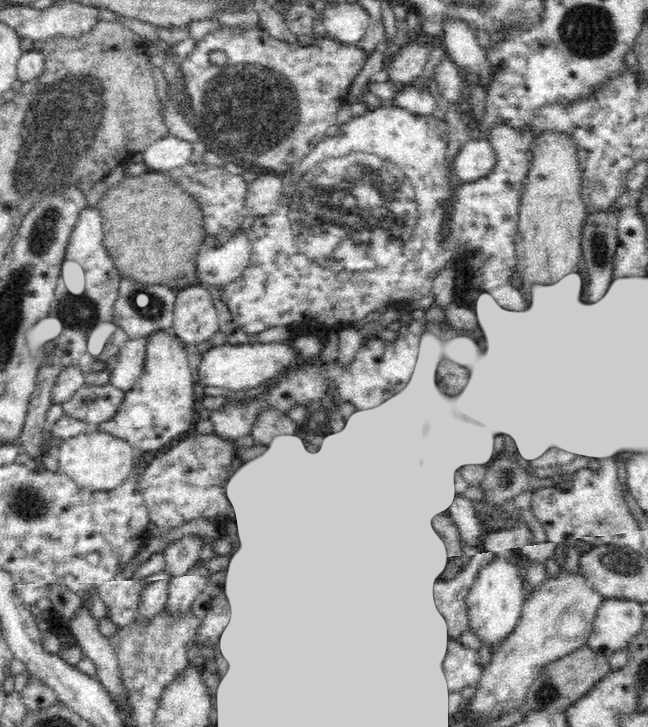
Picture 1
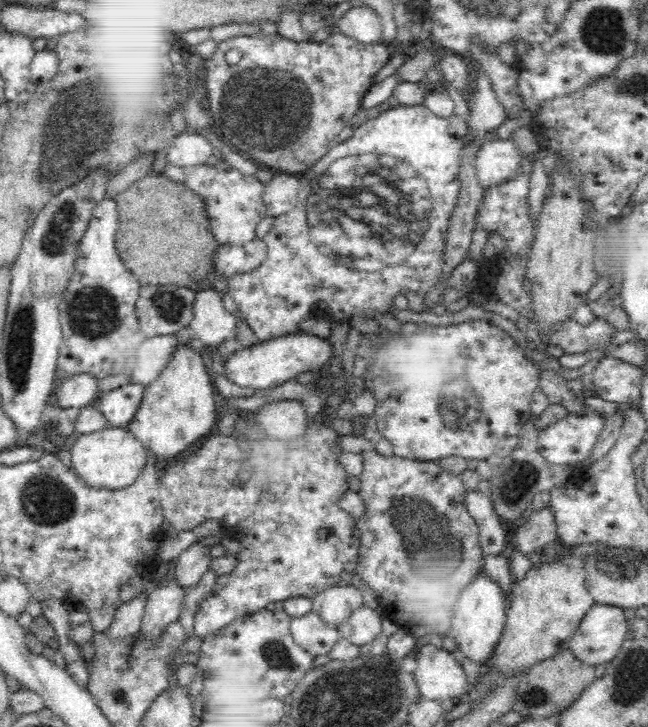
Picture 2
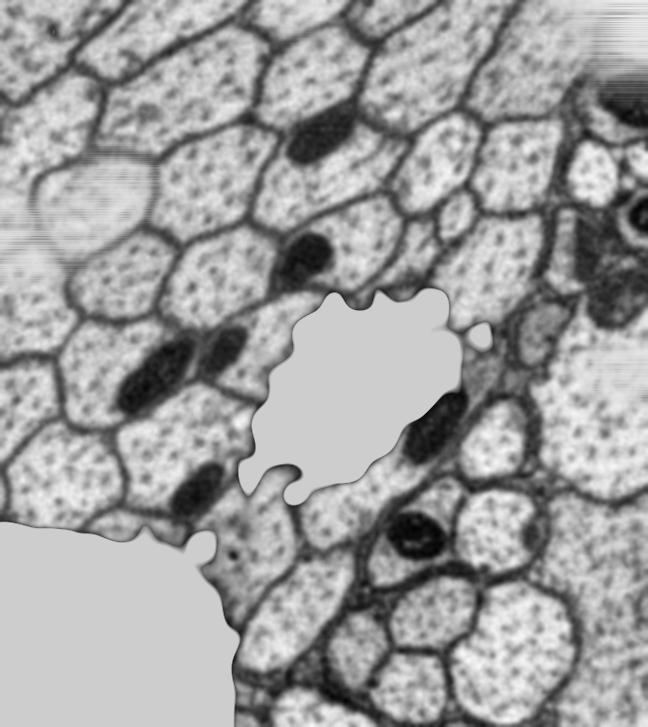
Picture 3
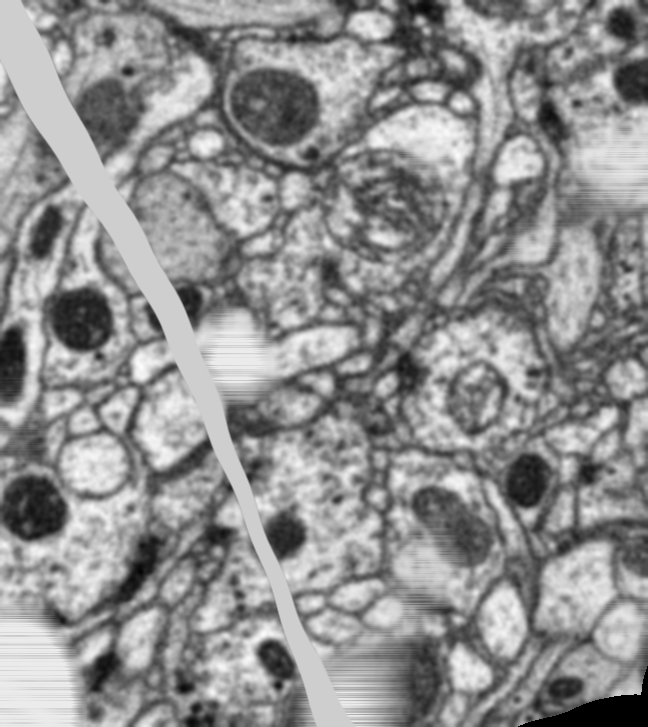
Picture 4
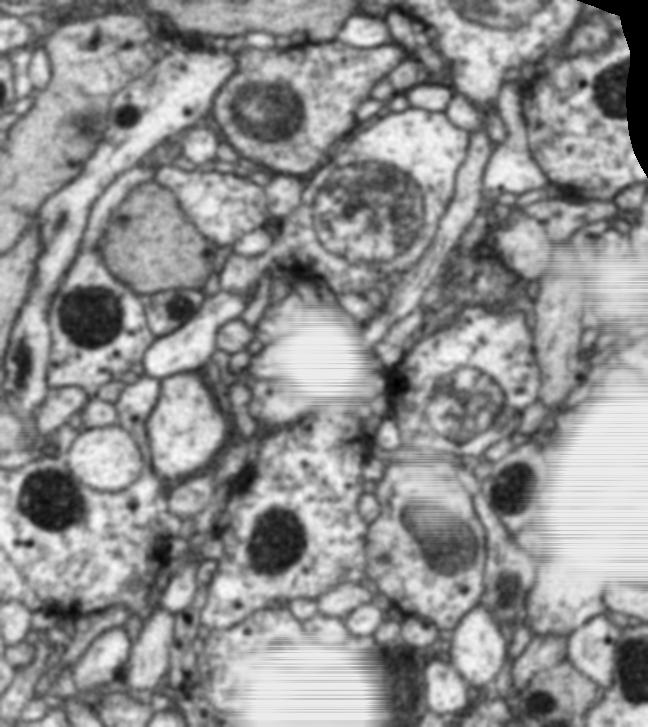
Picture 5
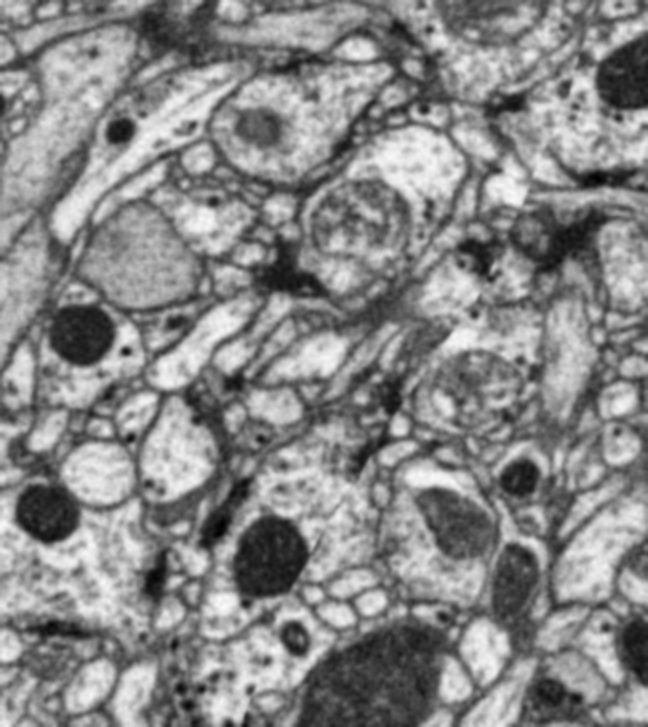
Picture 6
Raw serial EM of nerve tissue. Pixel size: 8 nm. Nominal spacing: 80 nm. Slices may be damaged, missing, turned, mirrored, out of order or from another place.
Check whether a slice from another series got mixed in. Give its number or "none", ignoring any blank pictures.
3

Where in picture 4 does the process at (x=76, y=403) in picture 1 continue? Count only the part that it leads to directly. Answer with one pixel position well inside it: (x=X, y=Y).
(x=16, y=537)

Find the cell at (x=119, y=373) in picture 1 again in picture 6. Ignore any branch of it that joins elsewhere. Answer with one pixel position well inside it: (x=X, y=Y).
(x=173, y=370)

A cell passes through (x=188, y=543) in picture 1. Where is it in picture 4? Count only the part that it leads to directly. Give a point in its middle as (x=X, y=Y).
(x=181, y=578)

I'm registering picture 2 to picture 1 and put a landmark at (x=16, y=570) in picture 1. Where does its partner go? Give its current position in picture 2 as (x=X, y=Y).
(x=31, y=569)

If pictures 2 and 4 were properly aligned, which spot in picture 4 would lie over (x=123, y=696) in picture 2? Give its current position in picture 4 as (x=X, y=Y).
(x=99, y=707)

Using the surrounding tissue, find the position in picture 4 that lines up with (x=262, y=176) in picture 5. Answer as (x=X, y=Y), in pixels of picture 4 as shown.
(x=273, y=171)

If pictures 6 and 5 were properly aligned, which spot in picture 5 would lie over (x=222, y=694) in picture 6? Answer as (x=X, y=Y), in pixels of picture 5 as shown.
(x=229, y=680)

